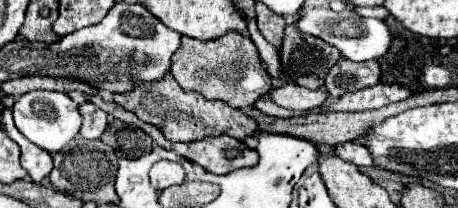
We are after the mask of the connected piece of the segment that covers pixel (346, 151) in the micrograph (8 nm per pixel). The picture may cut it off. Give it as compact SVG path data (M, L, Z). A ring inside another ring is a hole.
M359 141L341 143L341 145L335 147L335 153L337 153L341 159L345 159L345 161L355 163L357 167L373 167L373 165L375 165L369 149L367 149L363 143L359 143Z

